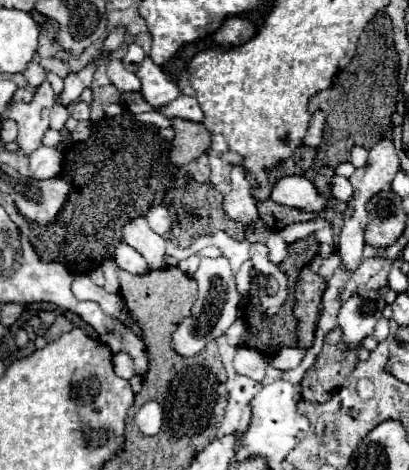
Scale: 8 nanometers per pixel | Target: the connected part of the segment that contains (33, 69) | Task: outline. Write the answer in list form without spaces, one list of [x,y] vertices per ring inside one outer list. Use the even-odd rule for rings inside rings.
[[[30,62],[28,68],[26,68],[26,72],[24,72],[24,78],[28,80],[28,86],[32,86],[32,88],[40,86],[42,80],[44,80],[44,76],[46,76],[46,72],[44,72],[42,66],[36,64],[36,62]]]

